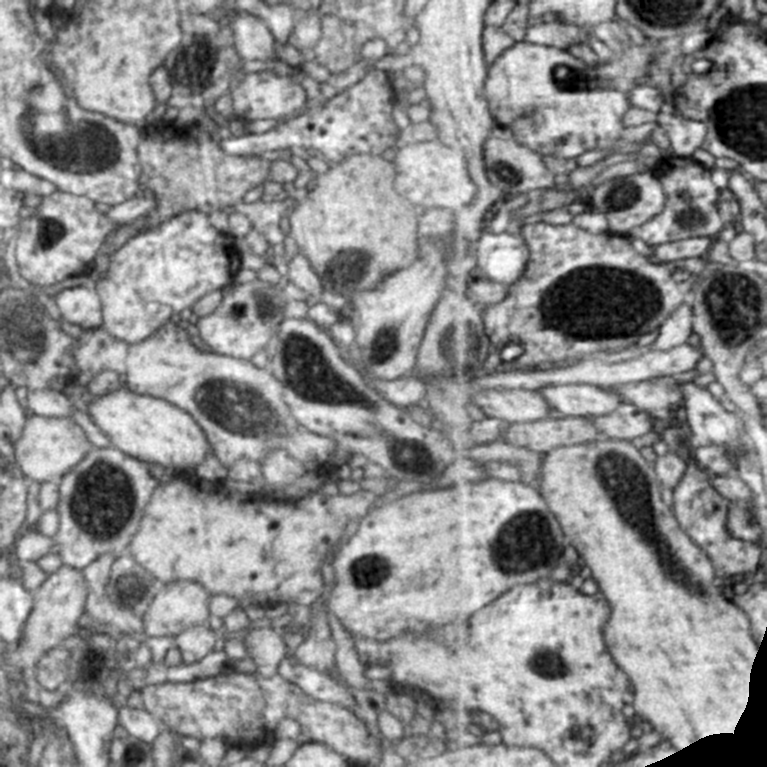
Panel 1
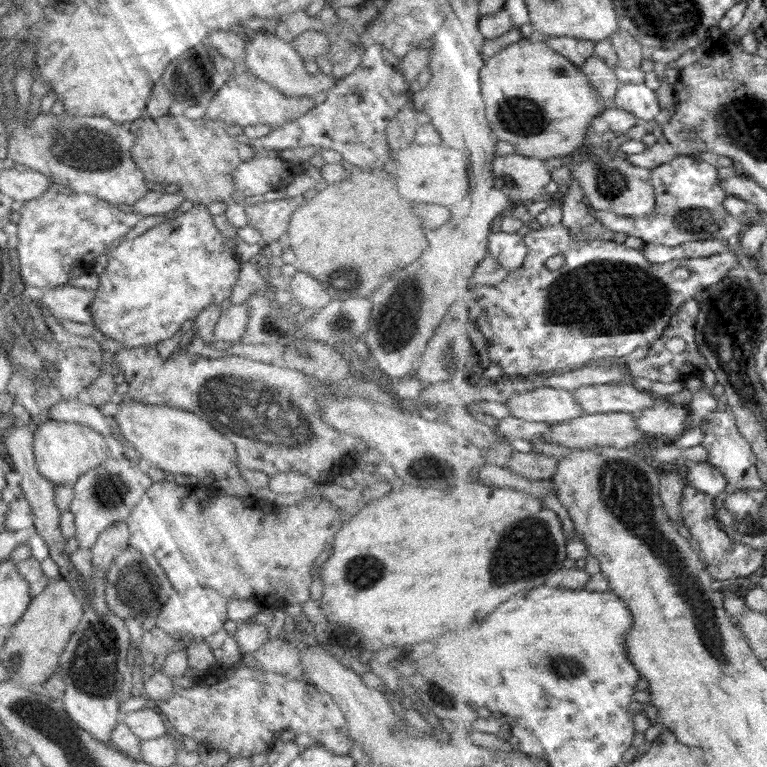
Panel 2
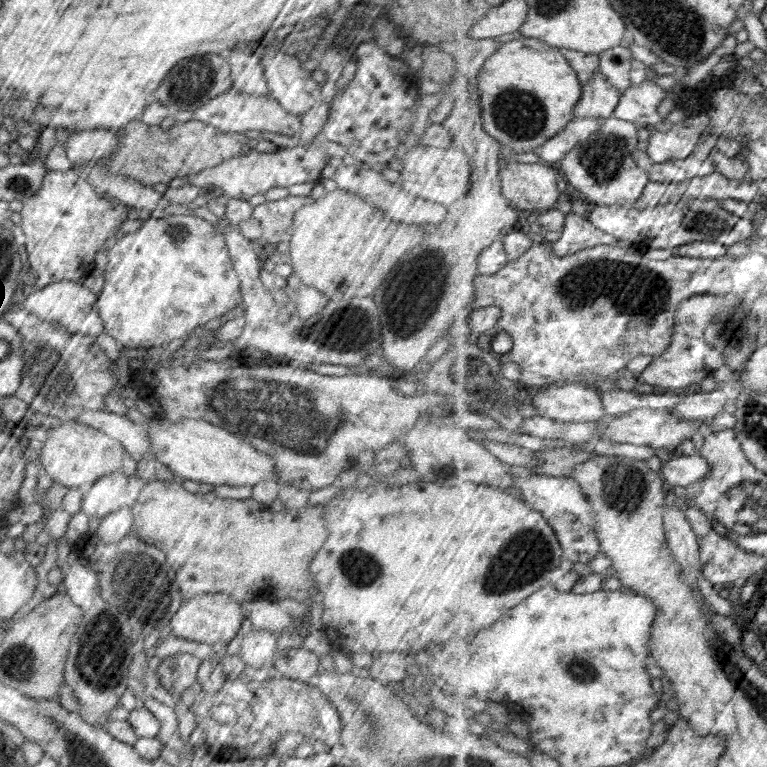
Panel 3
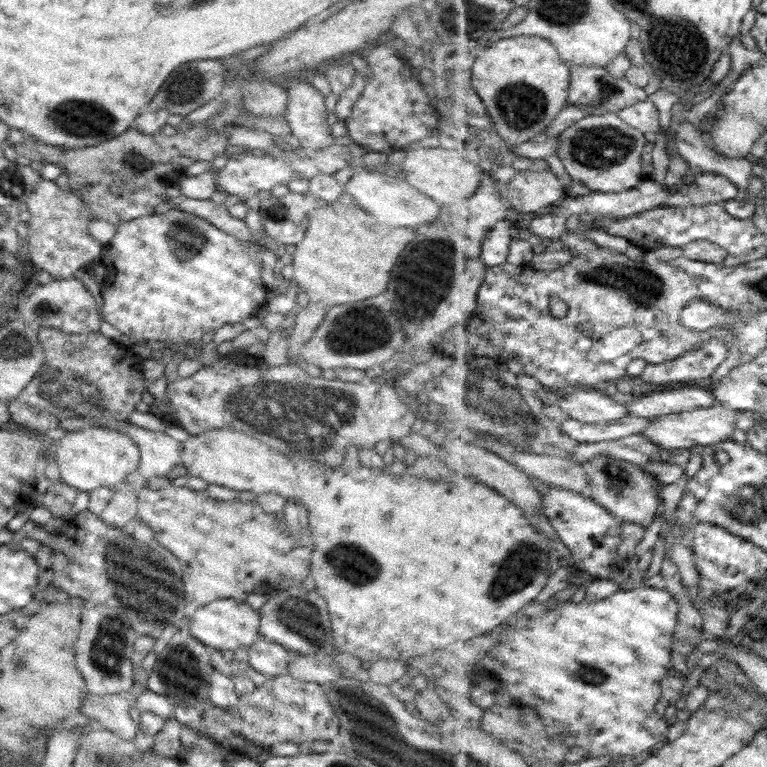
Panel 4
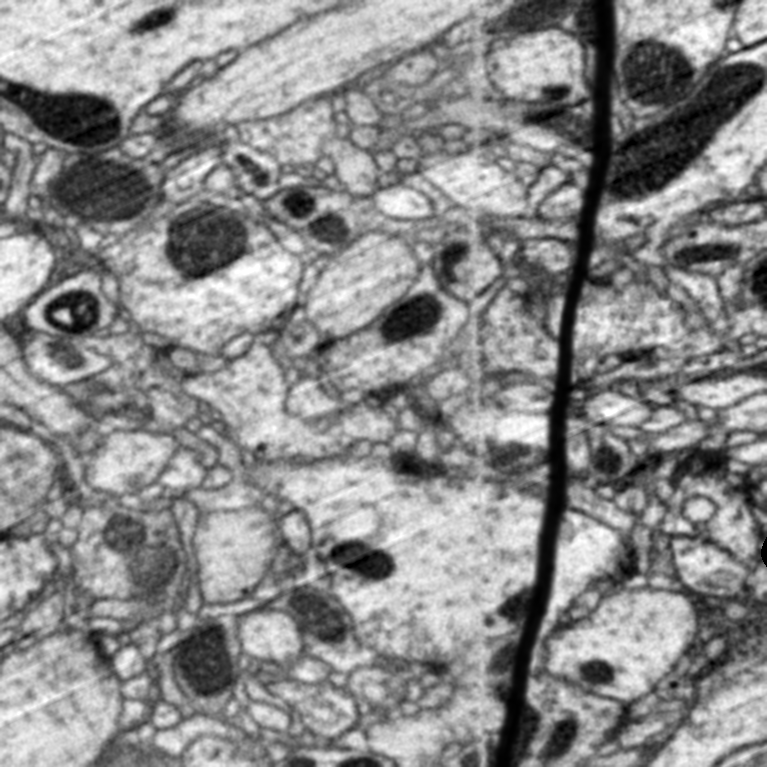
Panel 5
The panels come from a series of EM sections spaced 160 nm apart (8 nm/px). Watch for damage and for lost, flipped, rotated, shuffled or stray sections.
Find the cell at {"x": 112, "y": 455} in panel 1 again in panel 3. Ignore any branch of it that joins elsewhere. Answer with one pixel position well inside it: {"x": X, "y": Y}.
{"x": 116, "y": 491}

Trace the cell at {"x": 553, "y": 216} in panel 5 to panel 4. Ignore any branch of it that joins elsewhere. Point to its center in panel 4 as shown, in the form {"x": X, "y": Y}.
{"x": 529, "y": 191}

